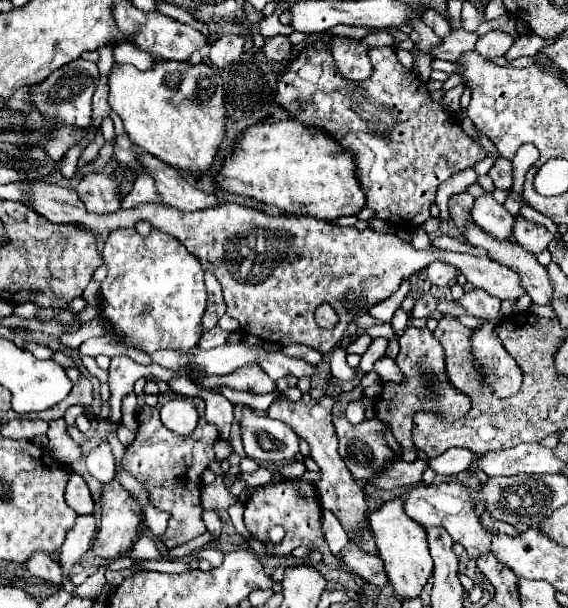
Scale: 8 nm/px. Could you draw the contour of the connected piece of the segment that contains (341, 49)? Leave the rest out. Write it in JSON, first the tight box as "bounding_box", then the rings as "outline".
{"bounding_box":[333,35,393,81],"outline":[[[369,35],[363,41],[333,39],[333,57],[341,65],[341,75],[351,81],[365,81],[371,75],[371,61],[367,57],[369,47],[393,47],[391,35]]]}

